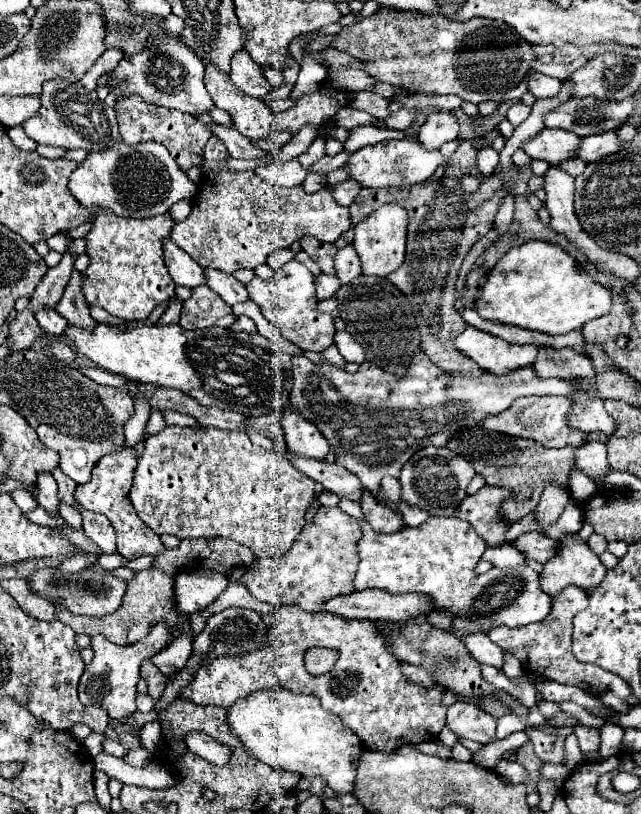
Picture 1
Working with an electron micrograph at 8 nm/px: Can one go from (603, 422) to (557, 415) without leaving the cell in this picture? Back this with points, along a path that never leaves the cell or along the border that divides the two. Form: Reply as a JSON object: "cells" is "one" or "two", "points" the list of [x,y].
{"cells":"two","points":[[570,397],[573,400],[573,408],[571,409],[571,412],[568,416],[569,425],[572,428],[580,429],[582,432],[587,432],[590,434]]}

